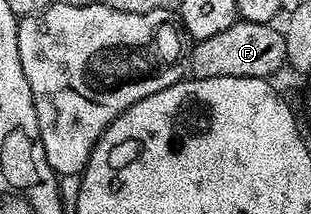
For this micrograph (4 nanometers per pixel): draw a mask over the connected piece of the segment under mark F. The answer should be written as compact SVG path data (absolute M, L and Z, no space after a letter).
M234 22L225 28L225 32L217 32L217 36L195 42L192 47L189 50L189 70L196 78L237 76L270 79L271 74L284 69L287 60L282 29L266 22Z

